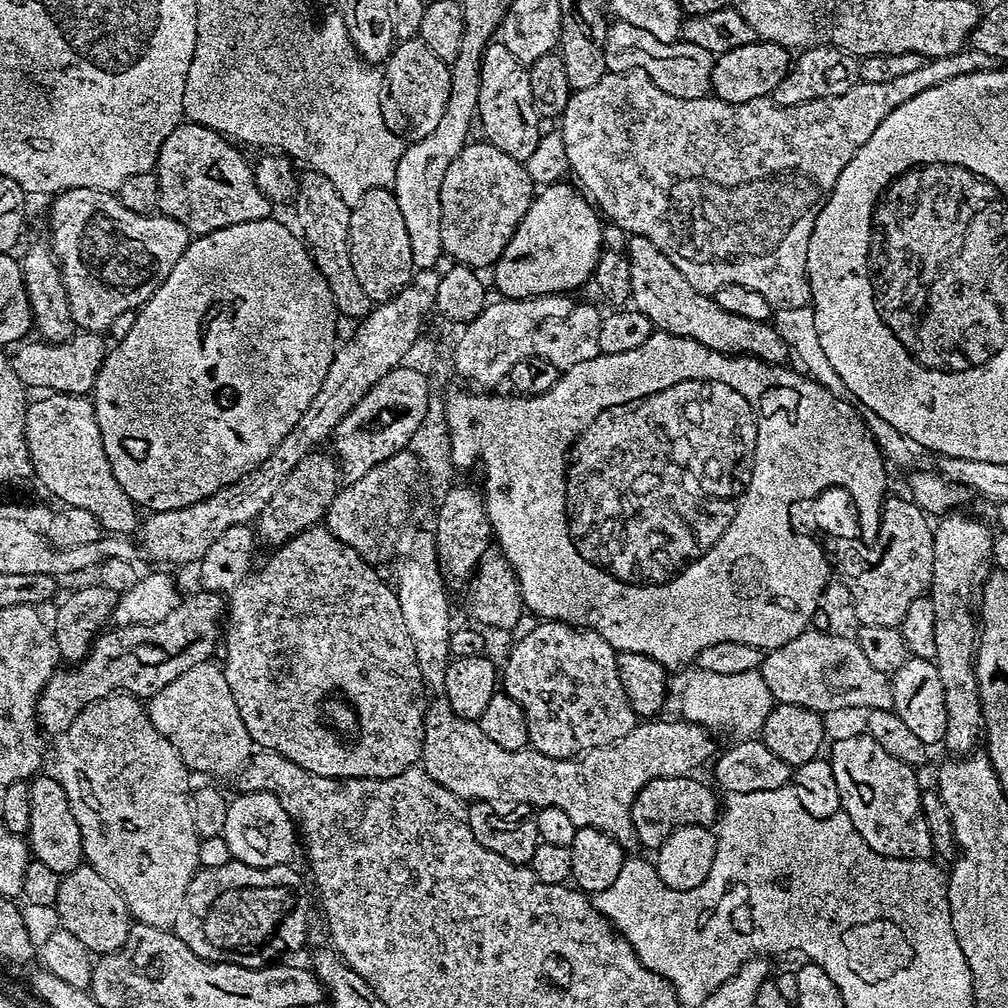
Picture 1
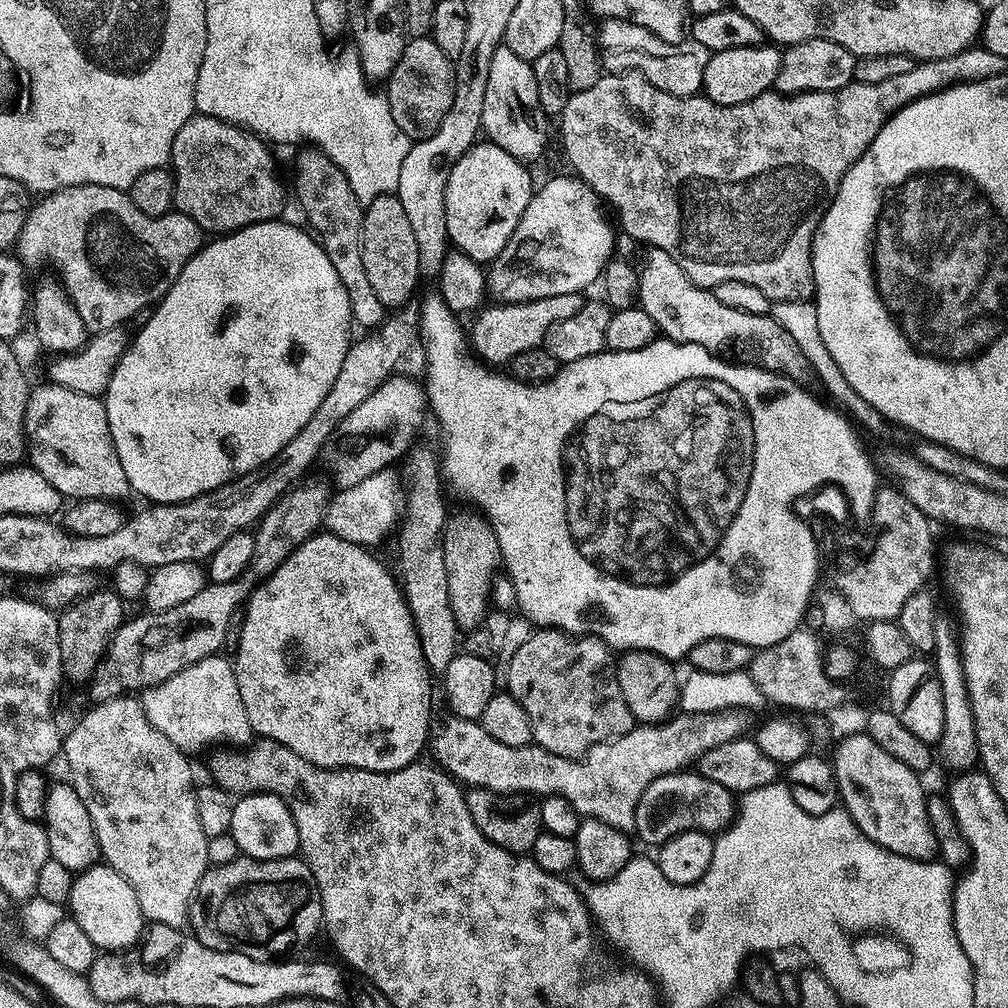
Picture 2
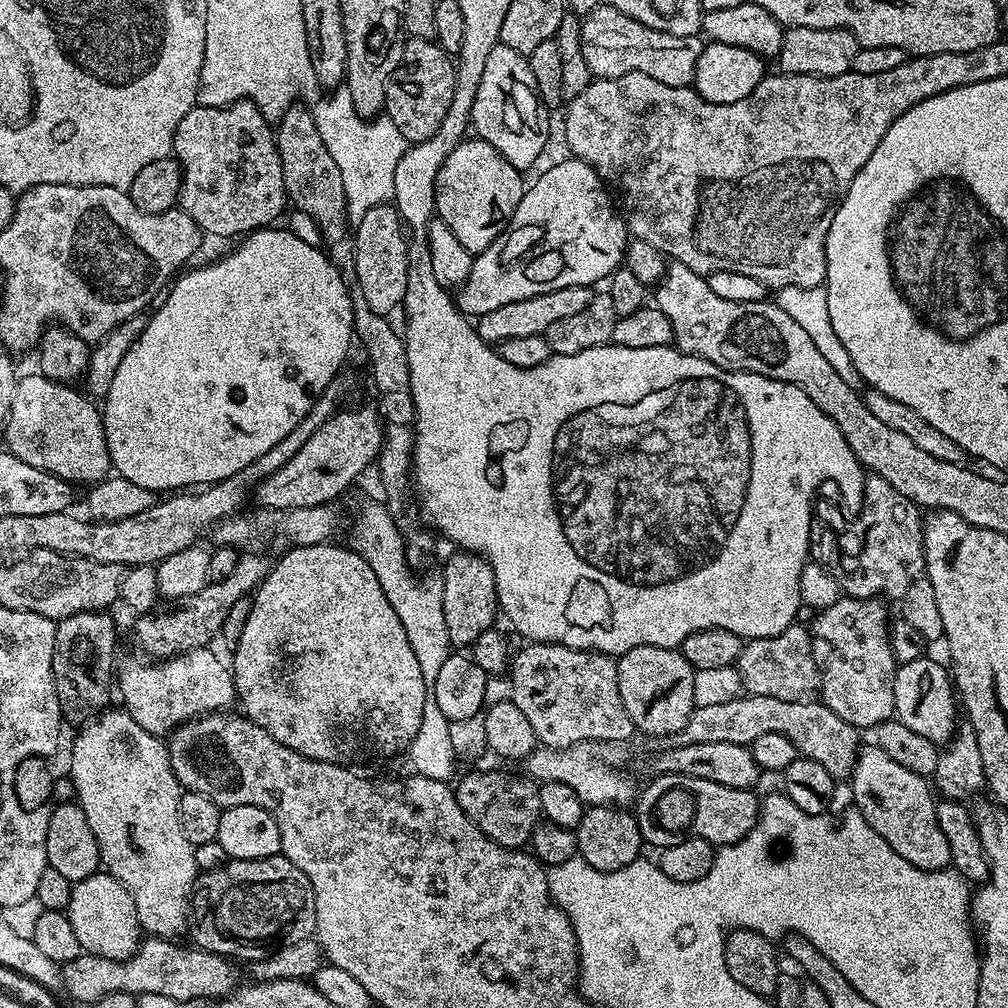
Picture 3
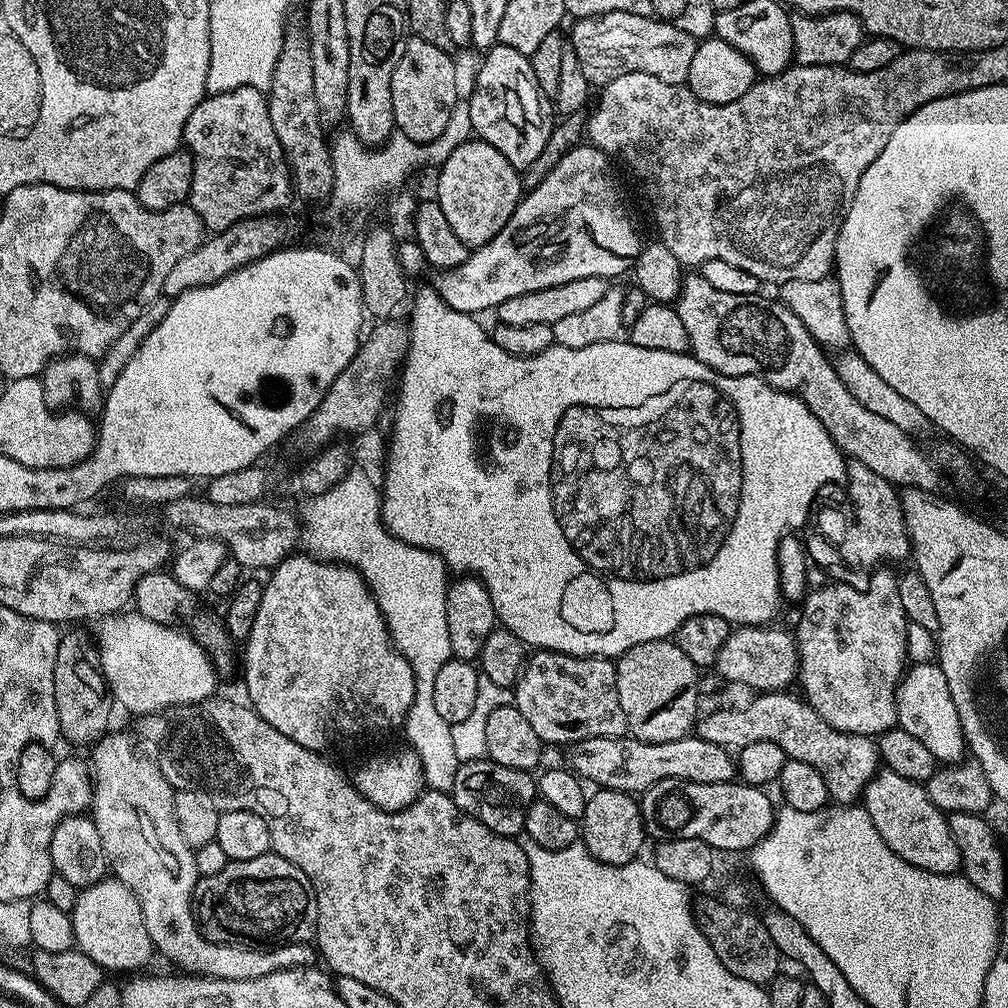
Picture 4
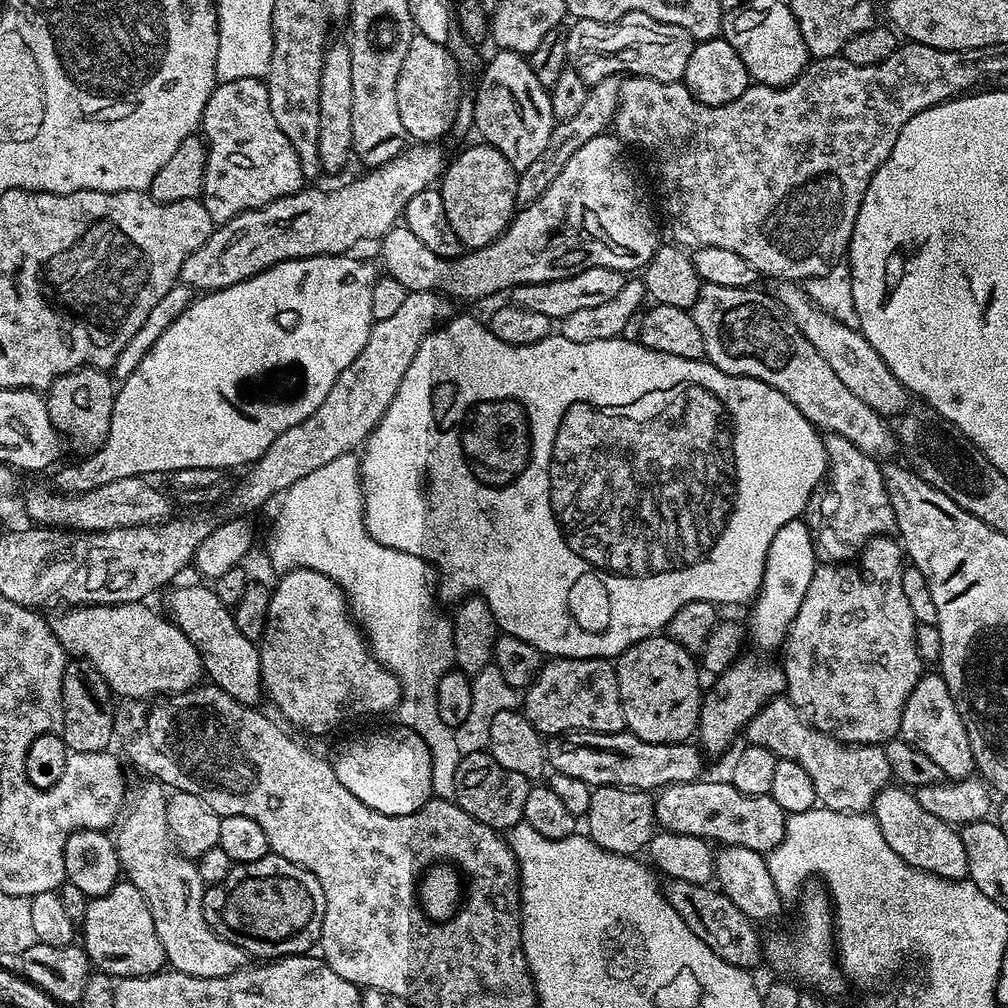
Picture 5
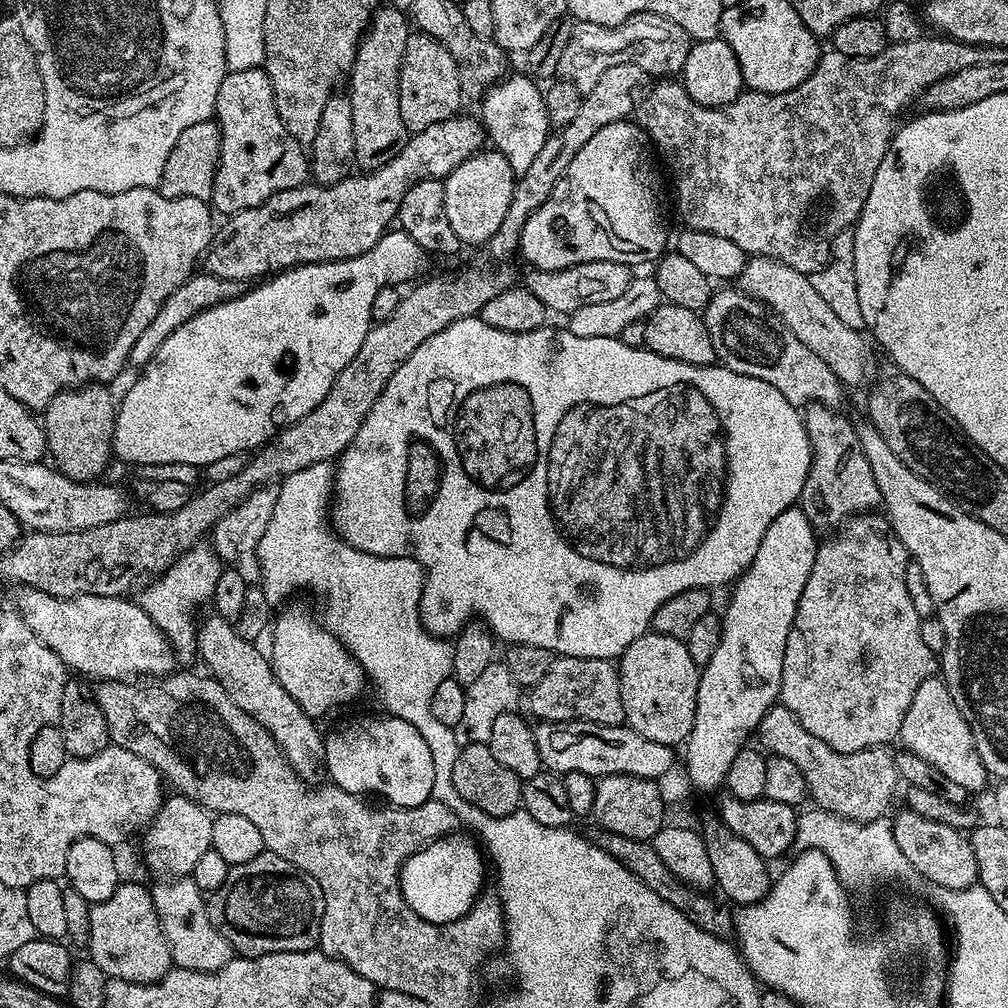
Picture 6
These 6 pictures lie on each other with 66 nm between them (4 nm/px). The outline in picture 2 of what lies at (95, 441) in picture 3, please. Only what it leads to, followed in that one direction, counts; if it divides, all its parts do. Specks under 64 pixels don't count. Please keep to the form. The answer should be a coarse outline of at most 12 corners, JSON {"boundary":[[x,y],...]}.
{"boundary":[[51,382],[24,407],[26,456],[73,501],[128,488],[99,396]]}

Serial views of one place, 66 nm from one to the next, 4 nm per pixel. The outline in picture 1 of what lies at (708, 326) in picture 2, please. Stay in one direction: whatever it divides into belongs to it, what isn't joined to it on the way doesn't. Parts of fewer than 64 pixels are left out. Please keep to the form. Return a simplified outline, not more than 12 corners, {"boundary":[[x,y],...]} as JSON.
{"boundary":[[629,235],[631,303],[653,329],[783,365],[771,324],[694,290],[663,248]]}

